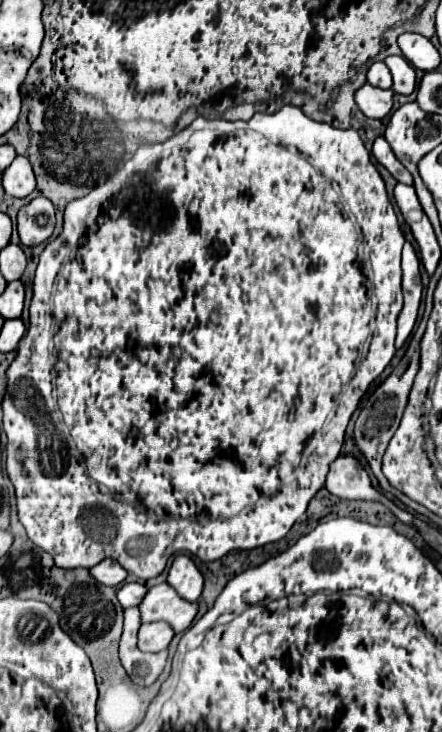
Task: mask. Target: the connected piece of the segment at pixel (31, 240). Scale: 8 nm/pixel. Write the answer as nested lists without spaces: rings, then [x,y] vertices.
[[[35,197],[17,213],[17,231],[23,245],[39,245],[51,237],[55,227],[53,203],[47,197]]]

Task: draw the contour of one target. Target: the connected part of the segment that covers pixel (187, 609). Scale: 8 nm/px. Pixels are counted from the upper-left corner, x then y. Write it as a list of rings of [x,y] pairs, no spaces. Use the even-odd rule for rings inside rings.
[[[161,583],[147,591],[139,605],[139,611],[141,623],[165,621],[173,627],[175,633],[181,633],[191,625],[193,617],[197,615],[197,603],[181,599],[167,583]]]

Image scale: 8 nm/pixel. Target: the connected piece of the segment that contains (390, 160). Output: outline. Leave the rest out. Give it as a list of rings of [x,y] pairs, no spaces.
[[[377,137],[377,139],[375,139],[375,143],[373,143],[373,155],[375,155],[375,159],[377,159],[399,183],[405,183],[405,185],[411,185],[411,183],[413,183],[409,171],[405,171],[405,167],[401,167],[401,163],[399,163],[397,157],[393,155],[389,143],[387,143],[383,137]]]

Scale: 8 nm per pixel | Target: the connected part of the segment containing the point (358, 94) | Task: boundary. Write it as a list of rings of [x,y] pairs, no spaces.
[[[365,83],[361,89],[355,91],[355,103],[369,119],[383,119],[393,107],[393,91],[377,89]]]

